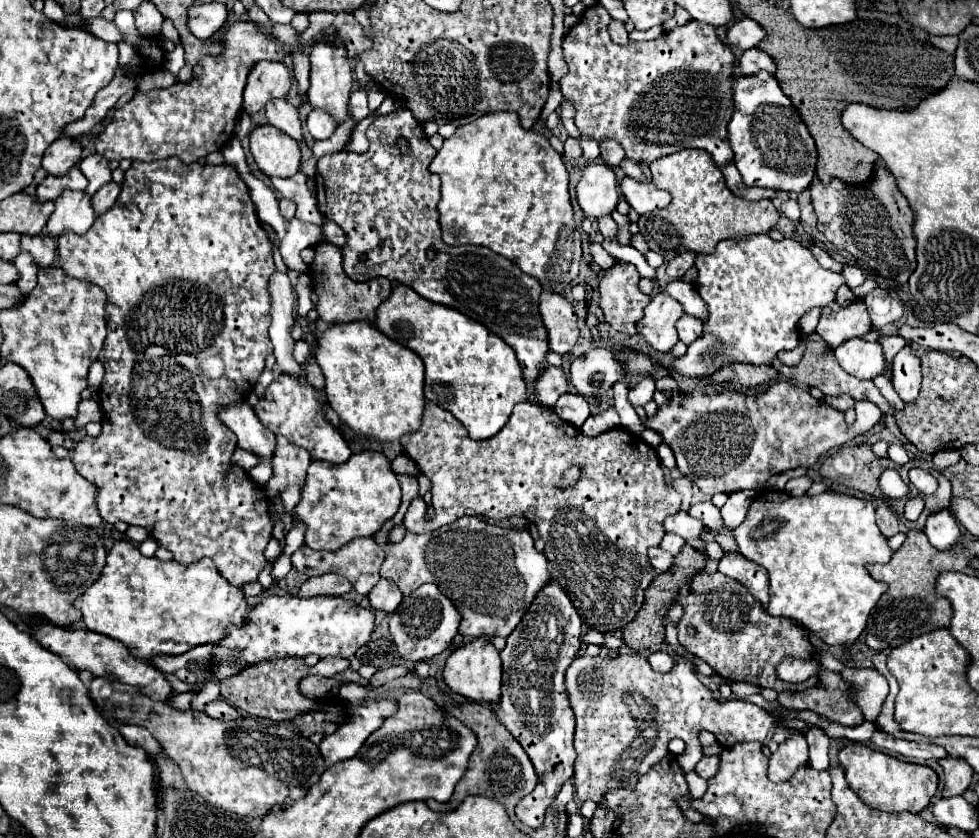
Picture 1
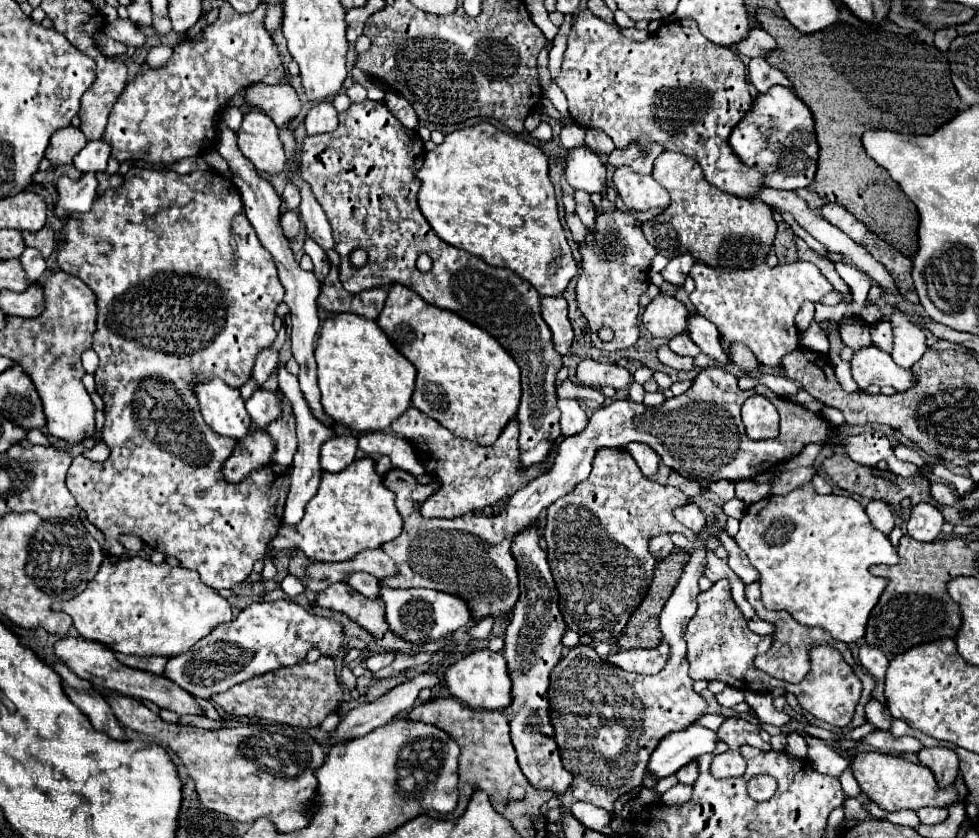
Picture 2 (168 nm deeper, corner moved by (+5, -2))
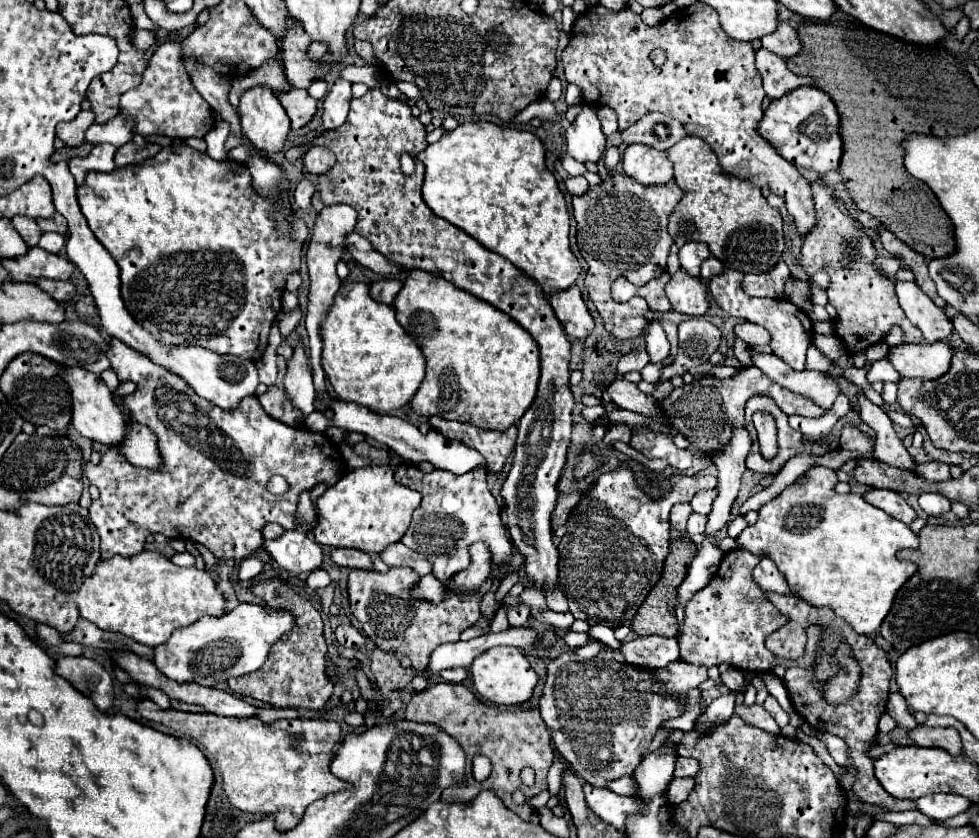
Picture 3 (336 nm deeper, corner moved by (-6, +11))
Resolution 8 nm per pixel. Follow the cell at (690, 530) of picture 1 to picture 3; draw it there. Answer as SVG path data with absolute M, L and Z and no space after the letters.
M714 488L714 490L706 490L706 492L698 492L694 498L692 498L692 508L694 508L694 512L698 512L698 514L710 514L710 510L712 510L712 502L714 502L714 498L718 496L718 490Z

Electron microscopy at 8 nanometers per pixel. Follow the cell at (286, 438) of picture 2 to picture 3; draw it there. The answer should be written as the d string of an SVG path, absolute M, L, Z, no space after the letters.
M304 344L294 346L294 354L288 360L284 386L294 408L298 408L304 416L314 412L314 384Z

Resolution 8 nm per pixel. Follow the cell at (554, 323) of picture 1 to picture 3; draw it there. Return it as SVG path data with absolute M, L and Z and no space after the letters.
M572 286L562 292L550 294L550 306L554 308L556 318L560 320L566 336L574 340L584 340L594 330L594 318L590 316L582 292L578 286Z

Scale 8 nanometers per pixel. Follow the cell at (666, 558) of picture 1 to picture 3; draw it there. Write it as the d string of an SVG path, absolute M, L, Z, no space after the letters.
M674 504L672 512L670 512L670 524L676 528L676 530L686 530L686 520L688 516L692 514L692 506L690 504Z

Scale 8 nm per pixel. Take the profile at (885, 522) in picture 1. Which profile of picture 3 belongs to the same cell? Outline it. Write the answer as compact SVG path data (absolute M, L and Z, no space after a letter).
M872 488L870 492L866 492L862 498L866 498L868 504L888 512L890 516L902 520L904 524L912 524L918 514L908 506L908 502L902 498L902 494L894 492L894 490L878 490L878 488Z

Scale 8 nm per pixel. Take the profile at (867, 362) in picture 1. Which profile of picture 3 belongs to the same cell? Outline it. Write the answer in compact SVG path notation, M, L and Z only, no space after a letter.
M944 342L894 346L888 352L888 360L904 378L936 380L950 370L952 348Z

